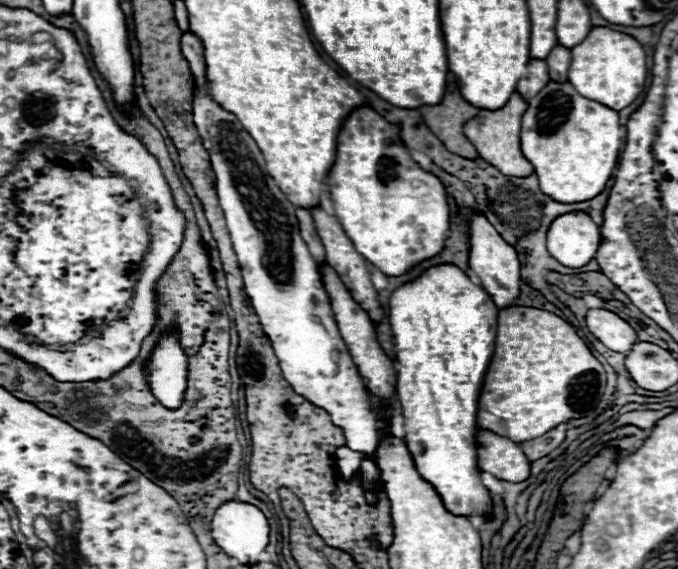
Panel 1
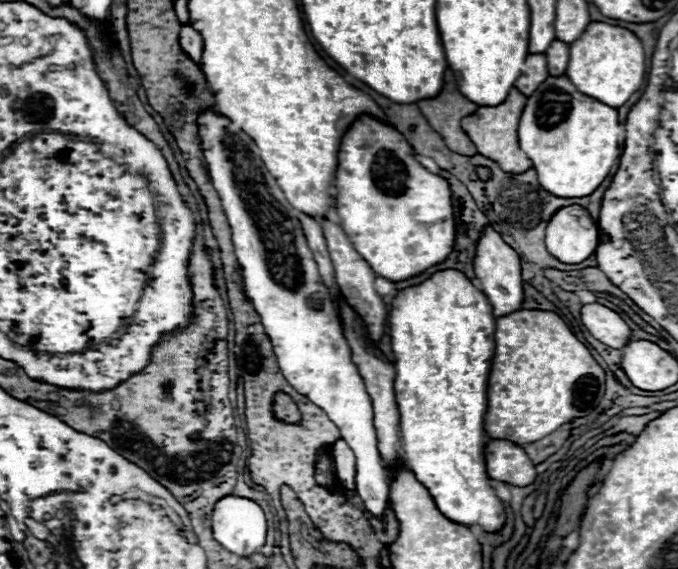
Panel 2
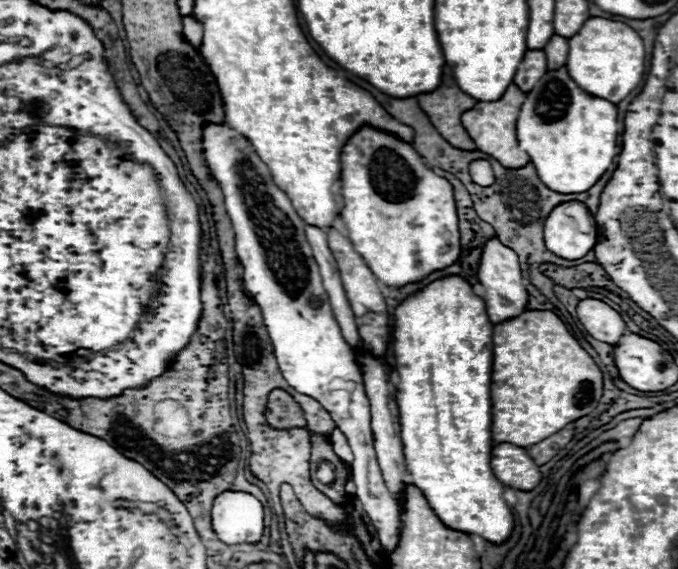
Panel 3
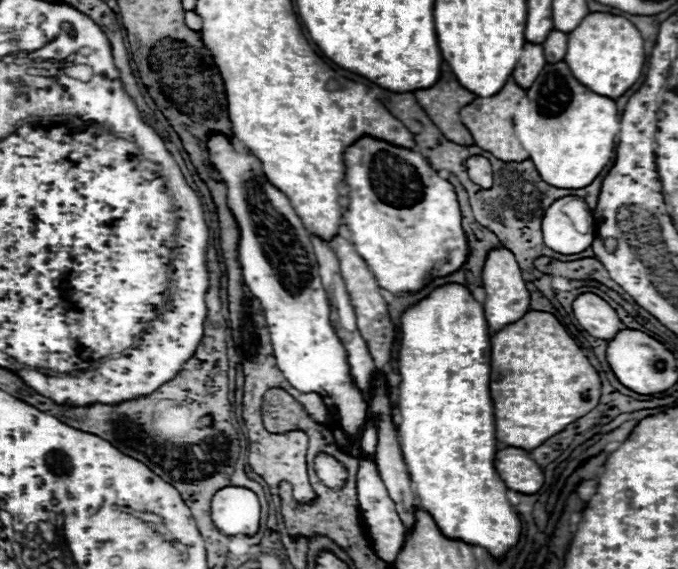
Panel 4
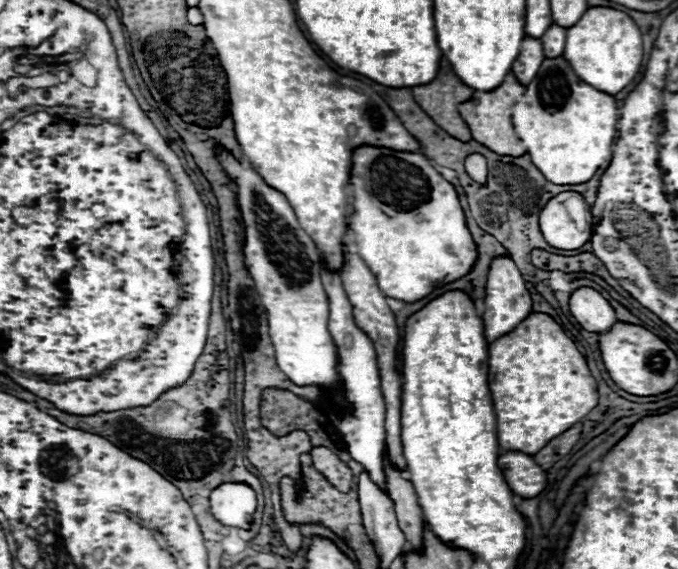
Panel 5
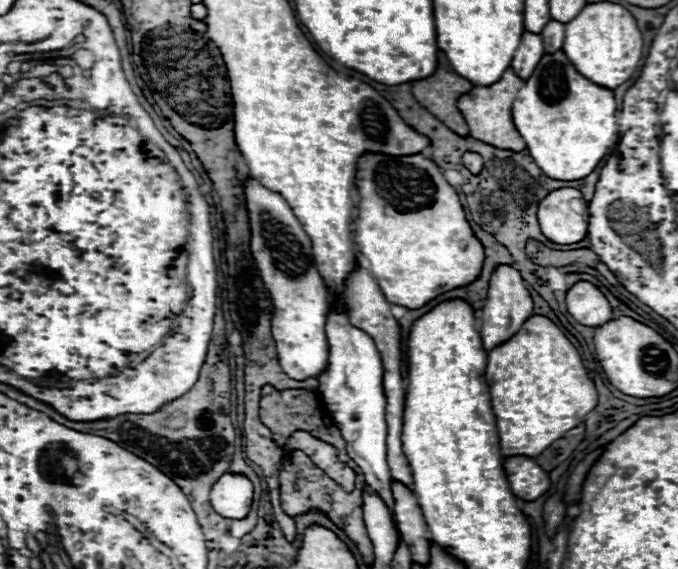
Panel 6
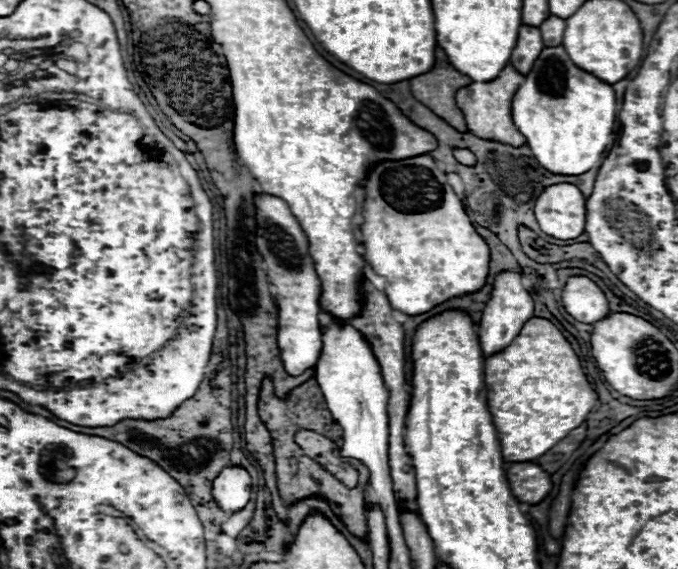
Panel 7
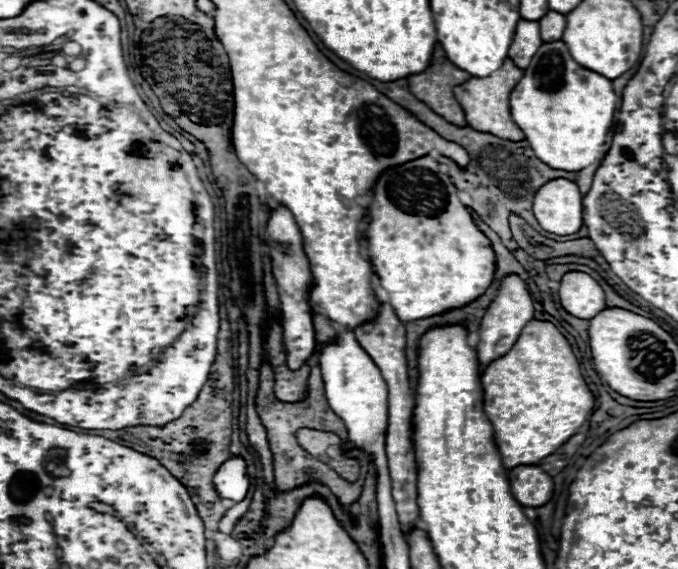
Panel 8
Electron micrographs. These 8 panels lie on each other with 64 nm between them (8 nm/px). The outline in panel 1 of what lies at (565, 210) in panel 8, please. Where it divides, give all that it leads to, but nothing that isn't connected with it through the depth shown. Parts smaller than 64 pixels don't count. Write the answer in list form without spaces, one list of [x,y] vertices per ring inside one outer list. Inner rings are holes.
[[[584,212],[558,216],[546,234],[548,252],[568,268],[588,264],[600,246],[600,226]]]

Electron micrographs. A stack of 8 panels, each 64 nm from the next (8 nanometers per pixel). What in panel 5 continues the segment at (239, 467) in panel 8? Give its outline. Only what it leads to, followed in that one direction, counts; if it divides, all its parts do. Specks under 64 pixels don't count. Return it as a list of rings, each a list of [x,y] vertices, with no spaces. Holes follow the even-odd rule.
[[[222,482],[210,494],[212,514],[224,526],[250,528],[256,510],[256,494],[244,482]]]

